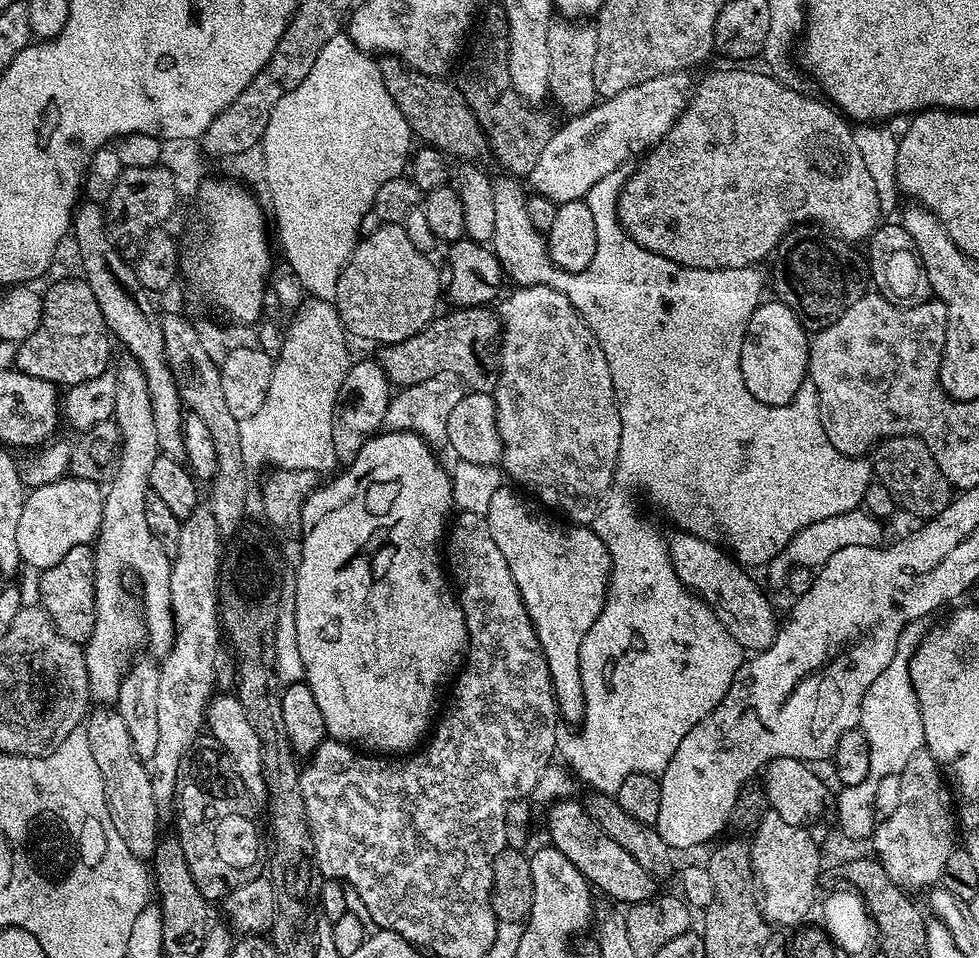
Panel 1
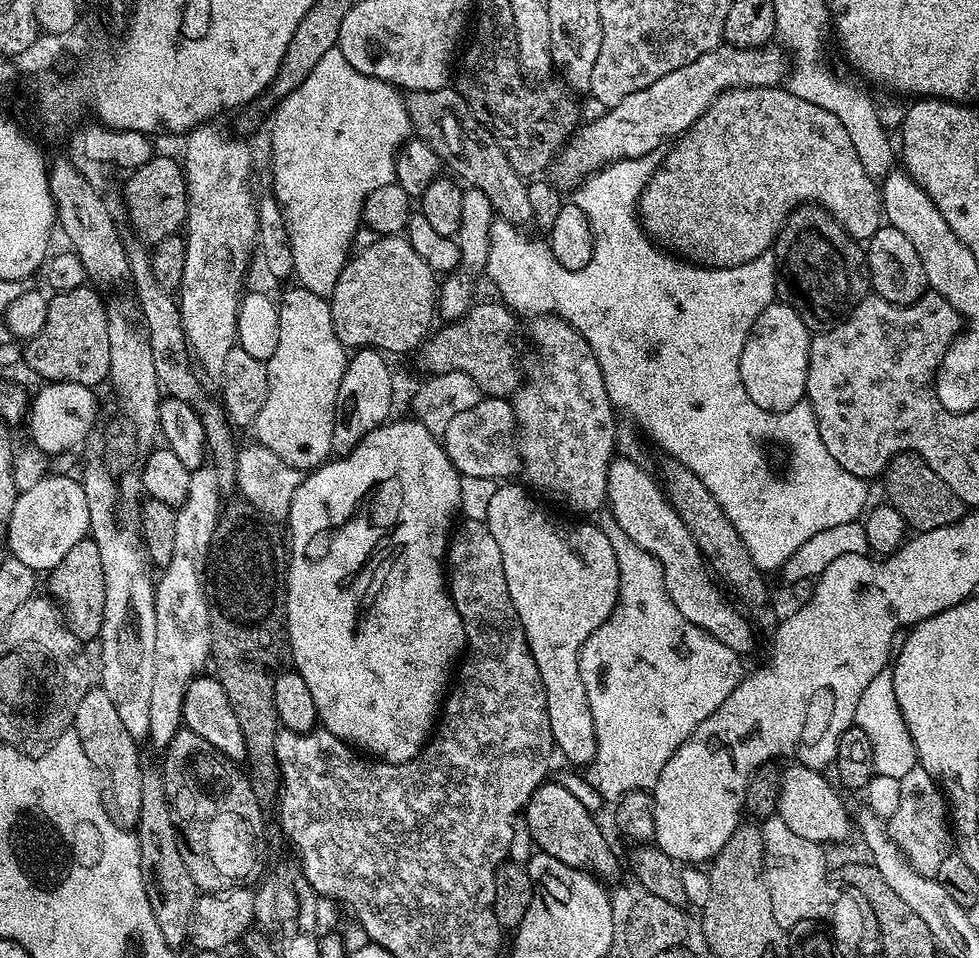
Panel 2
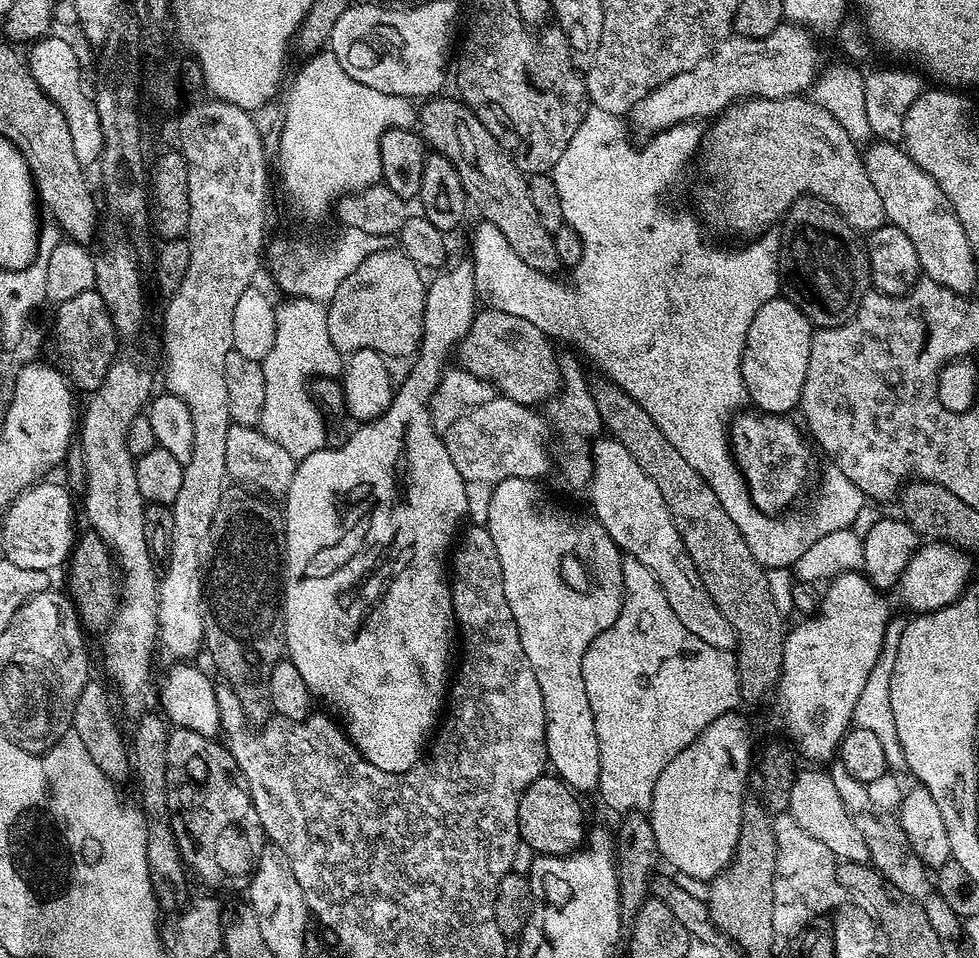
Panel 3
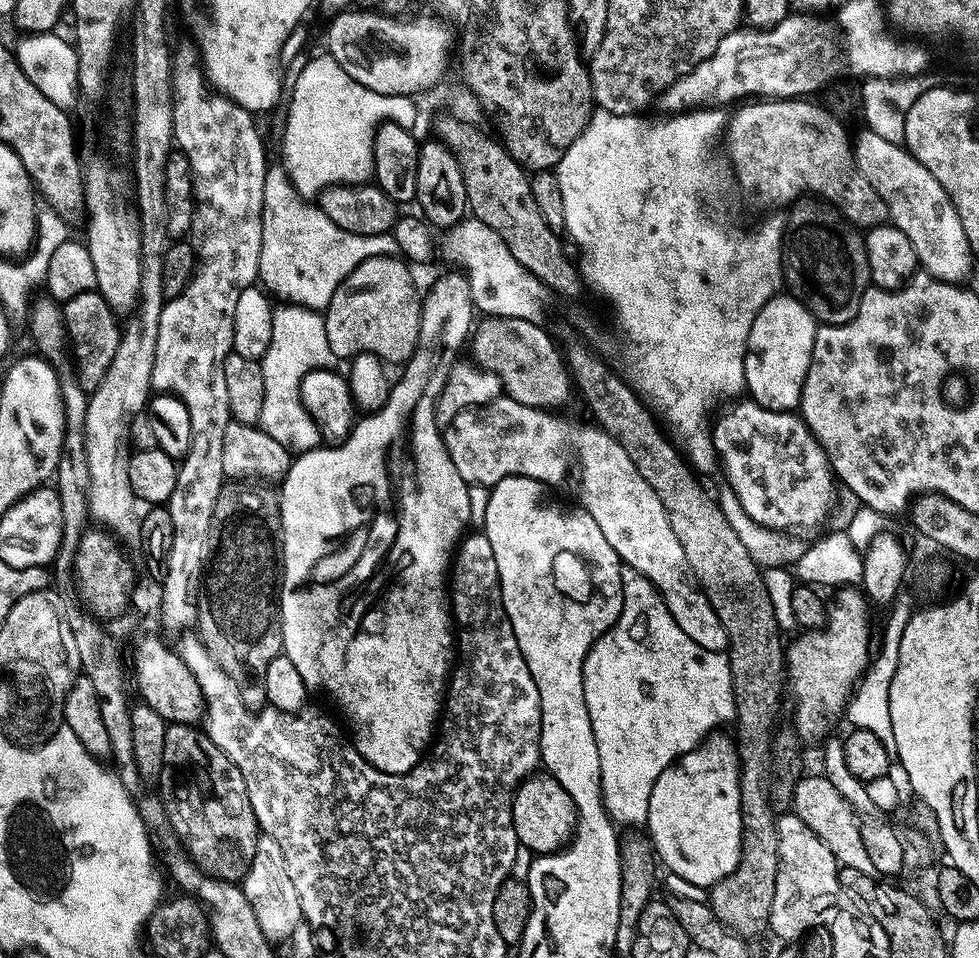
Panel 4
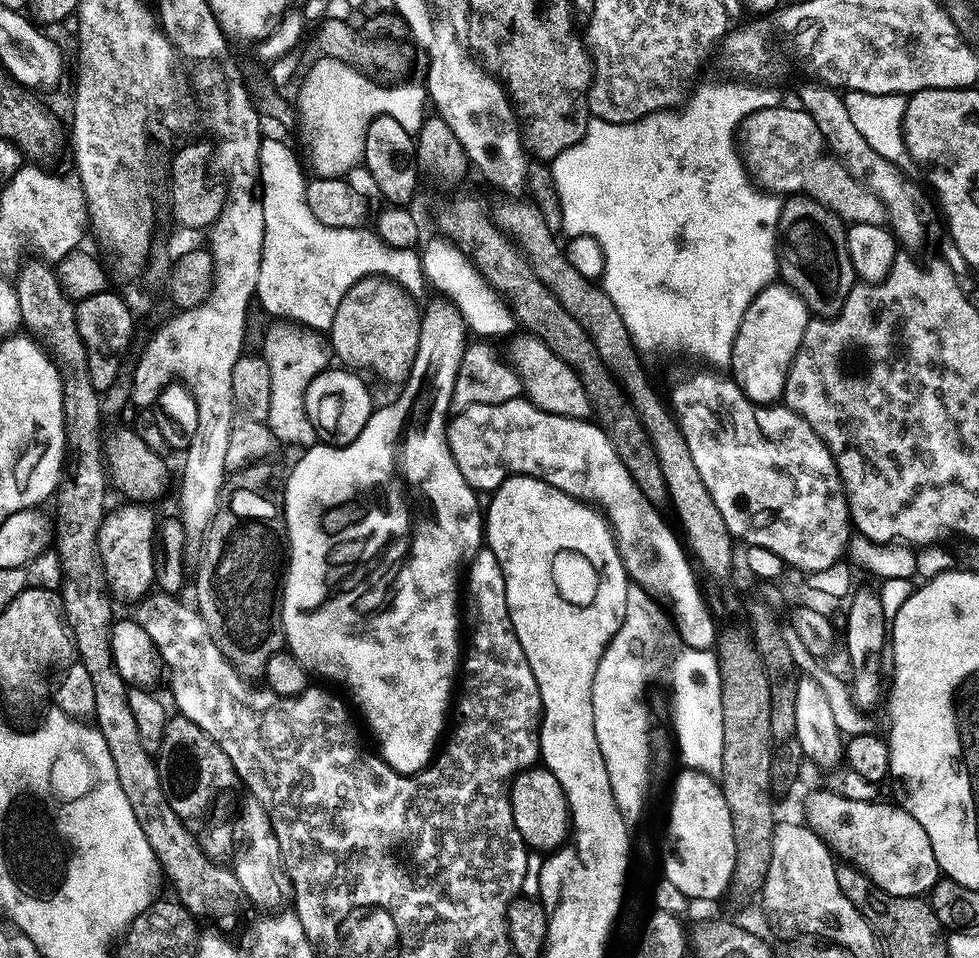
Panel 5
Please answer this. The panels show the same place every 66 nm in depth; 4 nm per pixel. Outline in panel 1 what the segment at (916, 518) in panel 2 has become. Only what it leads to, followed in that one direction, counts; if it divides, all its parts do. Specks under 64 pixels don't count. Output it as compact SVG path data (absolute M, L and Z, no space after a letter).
M894 436L882 440L873 451L872 467L875 479L888 490L895 505L917 520L936 517L954 499L951 484L934 462L929 447L916 436Z

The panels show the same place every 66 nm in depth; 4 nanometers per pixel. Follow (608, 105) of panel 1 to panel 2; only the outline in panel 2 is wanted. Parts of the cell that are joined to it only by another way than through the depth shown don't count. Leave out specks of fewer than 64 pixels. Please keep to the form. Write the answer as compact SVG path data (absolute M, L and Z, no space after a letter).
M721 44L681 69L672 70L651 86L622 98L597 120L585 123L560 150L554 161L555 179L583 181L584 177L616 160L639 160L666 140L671 141L692 128L727 88L768 88L781 85L789 71L785 51L778 46L740 48Z

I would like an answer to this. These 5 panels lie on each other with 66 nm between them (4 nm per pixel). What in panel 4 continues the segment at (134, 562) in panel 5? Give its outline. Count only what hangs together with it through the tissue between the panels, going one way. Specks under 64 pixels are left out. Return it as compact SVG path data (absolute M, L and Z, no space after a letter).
M100 526L89 527L83 534L76 551L74 579L79 595L84 595L87 609L102 622L116 620L132 604L132 591L136 589L138 573L128 561L124 548L112 532Z

